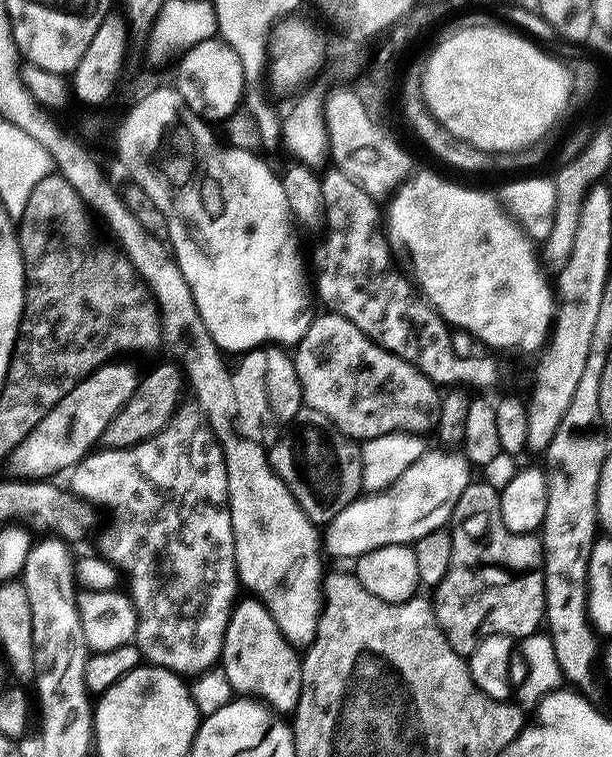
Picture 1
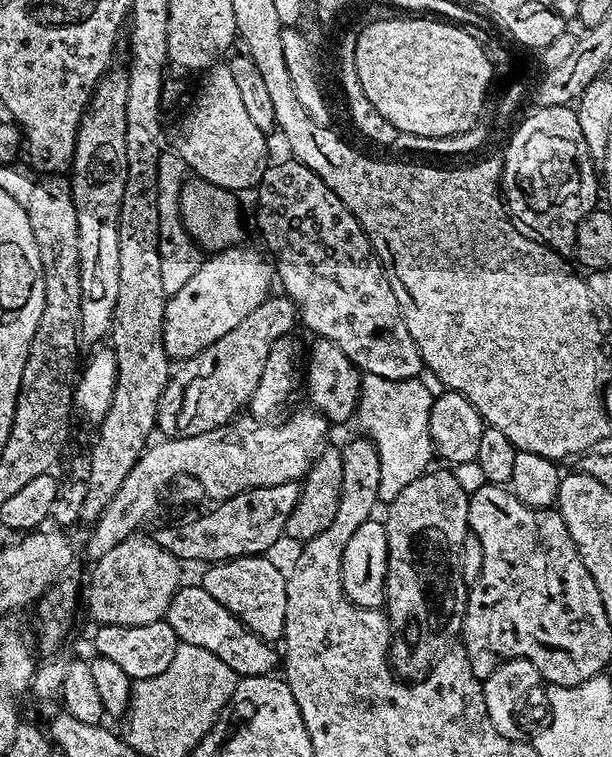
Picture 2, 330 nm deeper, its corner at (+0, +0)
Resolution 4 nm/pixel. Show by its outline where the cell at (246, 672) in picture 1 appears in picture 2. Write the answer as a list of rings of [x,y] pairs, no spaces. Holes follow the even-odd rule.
[[[267,555],[243,556],[237,560],[222,560],[205,567],[202,587],[210,598],[222,602],[254,634],[263,640],[276,642],[284,635],[286,626],[286,576]]]

